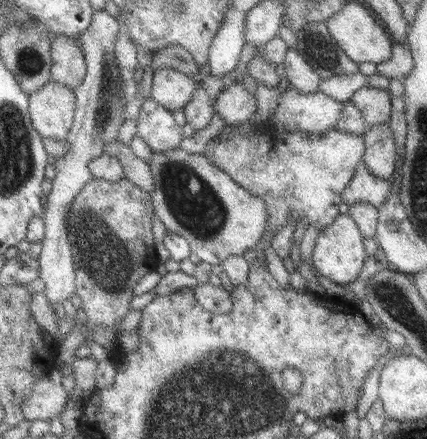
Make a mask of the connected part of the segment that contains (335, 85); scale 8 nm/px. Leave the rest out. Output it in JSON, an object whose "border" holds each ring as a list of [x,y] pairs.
{"border":[[[357,71],[353,74],[340,74],[322,79],[318,92],[343,103],[349,100],[353,92],[361,88],[377,88],[388,92],[388,81],[388,78],[377,73],[366,76]]]}

